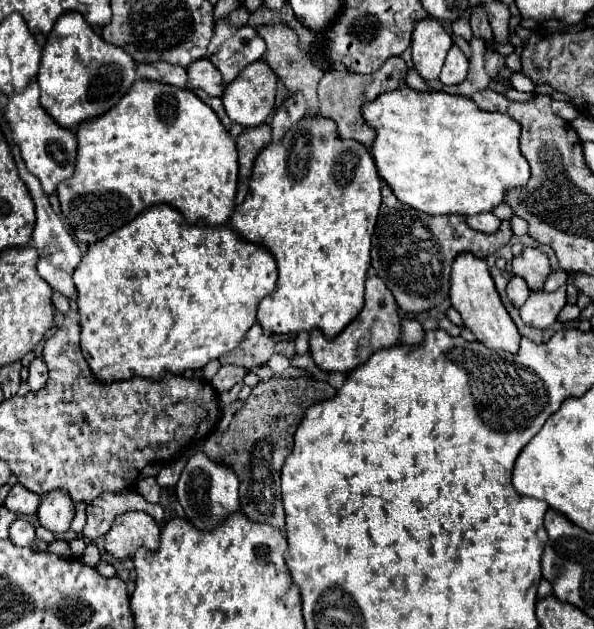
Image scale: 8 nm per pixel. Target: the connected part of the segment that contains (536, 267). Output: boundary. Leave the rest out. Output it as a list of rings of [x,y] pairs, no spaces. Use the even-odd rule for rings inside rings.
[[[531,246],[523,248],[523,252],[513,258],[511,266],[513,266],[513,274],[521,276],[531,290],[539,290],[551,272],[549,258],[539,248],[531,248]]]

